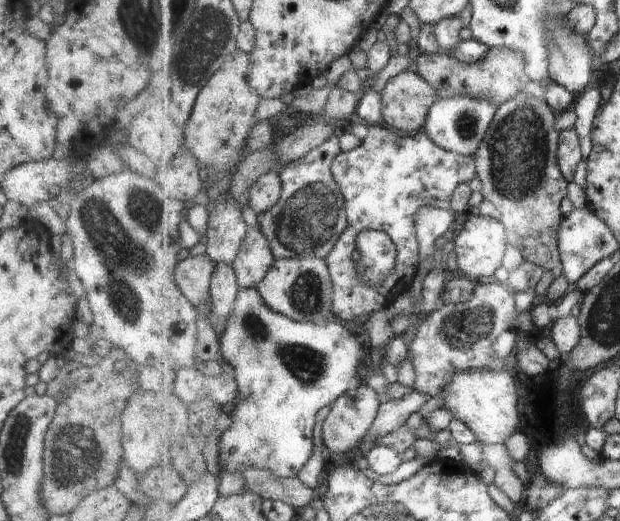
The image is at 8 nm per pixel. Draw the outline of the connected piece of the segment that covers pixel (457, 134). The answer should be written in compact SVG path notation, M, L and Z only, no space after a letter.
M454 96L454 98L441 99L430 110L426 132L434 142L438 142L442 148L466 157L474 157L481 145L489 135L490 126L494 123L500 104L486 100L486 98L474 98L474 96Z

